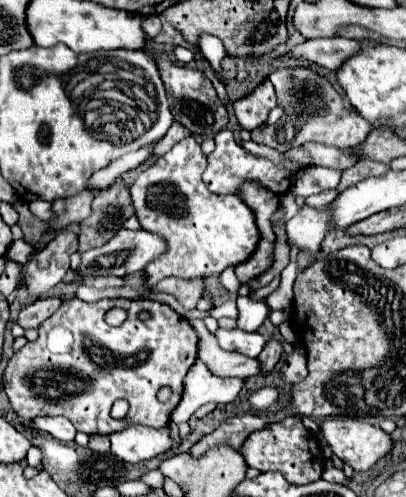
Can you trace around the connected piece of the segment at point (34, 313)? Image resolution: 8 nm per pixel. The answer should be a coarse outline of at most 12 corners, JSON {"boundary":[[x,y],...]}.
{"boundary":[[60,297],[26,305],[18,315],[22,329],[38,329],[60,307]]}

